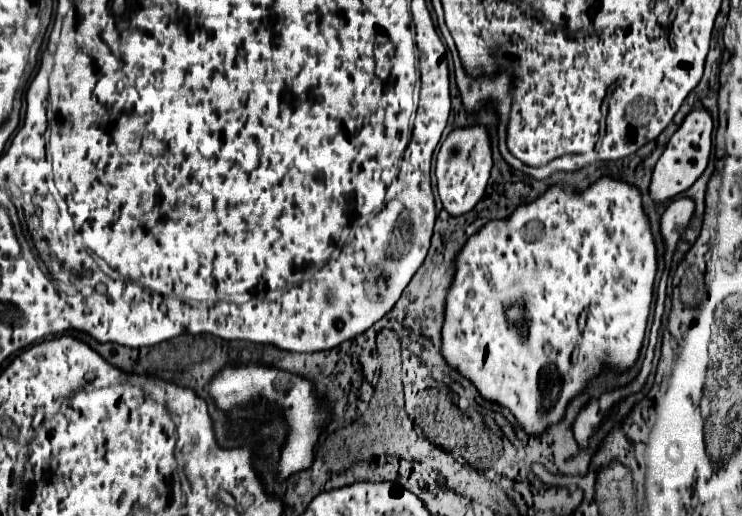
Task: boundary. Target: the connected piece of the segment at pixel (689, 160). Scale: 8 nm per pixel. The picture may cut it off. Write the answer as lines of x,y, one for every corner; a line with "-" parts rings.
693,110
685,118
685,122
671,136
665,152
661,154
659,162
653,168
651,184
649,184
649,198
655,204
661,204
661,202
671,200
677,194
685,192
703,174
703,170
707,168
707,162
709,162
709,154
711,154
711,132
713,132
713,120
711,120
709,112
705,112
705,110

